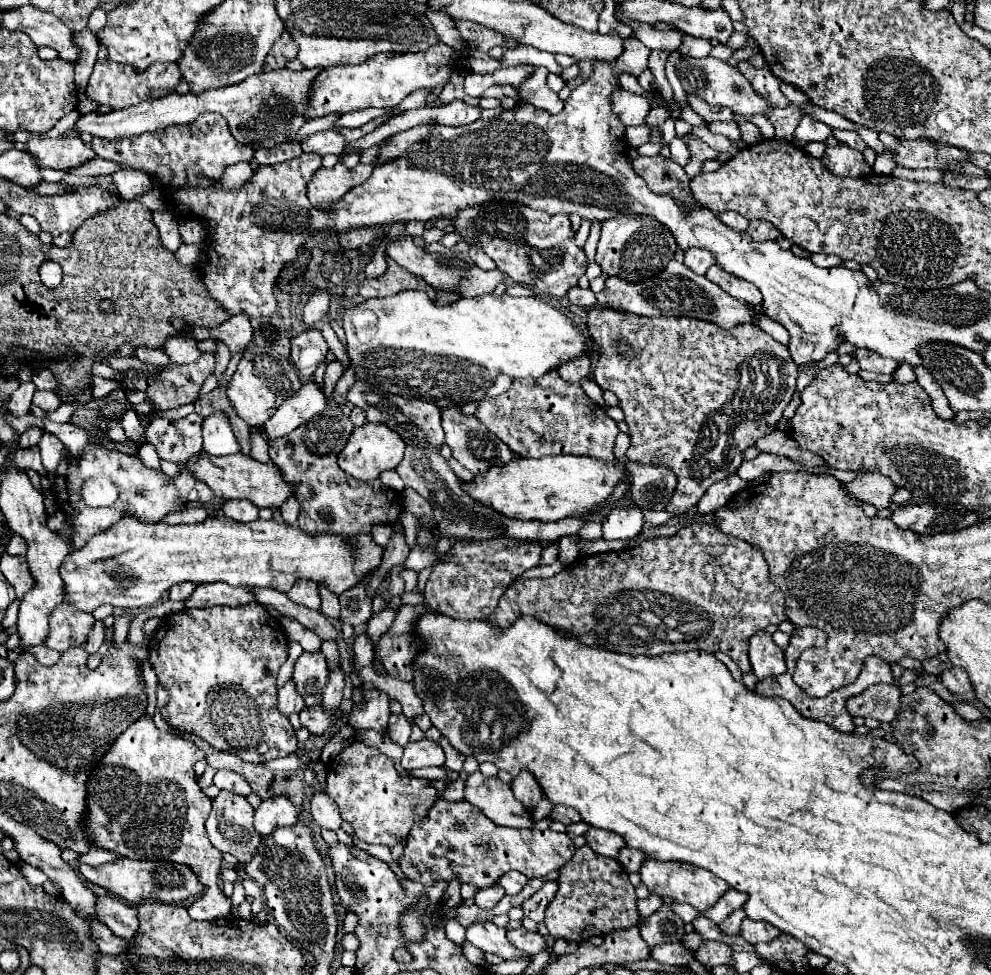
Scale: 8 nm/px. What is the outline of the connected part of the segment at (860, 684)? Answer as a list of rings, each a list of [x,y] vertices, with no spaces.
[[[878,656],[876,658],[868,658],[864,664],[864,672],[860,674],[860,678],[848,686],[848,688],[868,688],[872,684],[892,684],[892,670],[888,664],[884,664]]]

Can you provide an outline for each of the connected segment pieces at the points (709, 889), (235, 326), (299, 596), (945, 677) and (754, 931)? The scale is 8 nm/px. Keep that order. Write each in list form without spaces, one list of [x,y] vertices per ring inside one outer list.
[[[650,858],[642,864],[640,876],[652,894],[670,896],[676,902],[684,902],[684,904],[694,906],[698,912],[708,910],[716,900],[720,900],[730,890],[728,882],[724,882],[716,874],[706,872],[704,868],[696,868],[694,864],[688,864],[688,862],[662,862],[662,860]]]
[[[244,312],[230,316],[224,324],[220,324],[218,328],[192,327],[186,330],[186,335],[196,340],[205,340],[212,338],[224,342],[230,348],[230,362],[227,366],[224,378],[220,383],[221,386],[228,385],[232,375],[237,369],[240,358],[242,358],[242,350],[244,346],[250,342],[252,338],[252,326],[250,320]]]
[[[298,580],[290,592],[288,598],[296,604],[302,604],[312,610],[320,610],[320,594],[318,594],[318,584],[312,584],[312,580]]]
[[[954,666],[954,668],[950,668],[948,672],[944,672],[944,674],[940,676],[940,680],[942,680],[942,684],[950,690],[950,692],[954,692],[954,695],[958,696],[960,700],[964,702],[972,702],[972,700],[974,700],[974,686],[972,686],[968,674],[964,672],[964,668]]]
[[[744,918],[742,922],[742,932],[740,936],[744,940],[748,940],[750,944],[758,944],[758,942],[772,942],[774,938],[778,938],[782,932],[778,928],[772,928],[770,924],[764,922],[754,922],[750,918]]]

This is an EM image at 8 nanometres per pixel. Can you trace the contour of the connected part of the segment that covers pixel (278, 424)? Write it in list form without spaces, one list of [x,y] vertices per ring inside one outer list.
[[[306,382],[294,396],[284,400],[284,404],[274,412],[272,418],[266,420],[266,424],[262,426],[262,436],[268,440],[282,438],[296,430],[298,426],[306,424],[312,416],[320,414],[324,408],[326,400],[318,384]]]

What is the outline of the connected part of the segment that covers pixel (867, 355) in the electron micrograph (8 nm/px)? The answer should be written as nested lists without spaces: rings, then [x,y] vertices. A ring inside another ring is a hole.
[[[856,348],[852,352],[852,358],[860,364],[860,370],[868,370],[868,372],[874,372],[874,374],[888,374],[890,376],[898,366],[898,362],[888,360],[888,358],[880,356],[880,354],[864,350],[864,348],[862,350]]]

